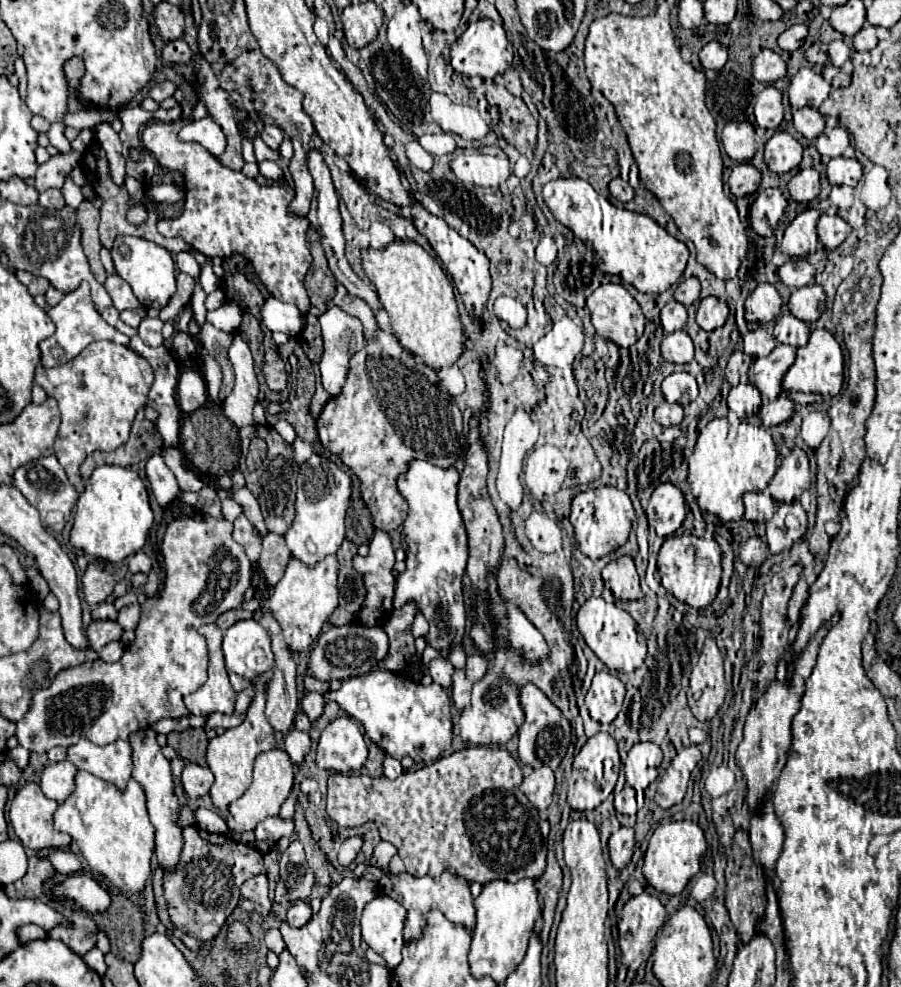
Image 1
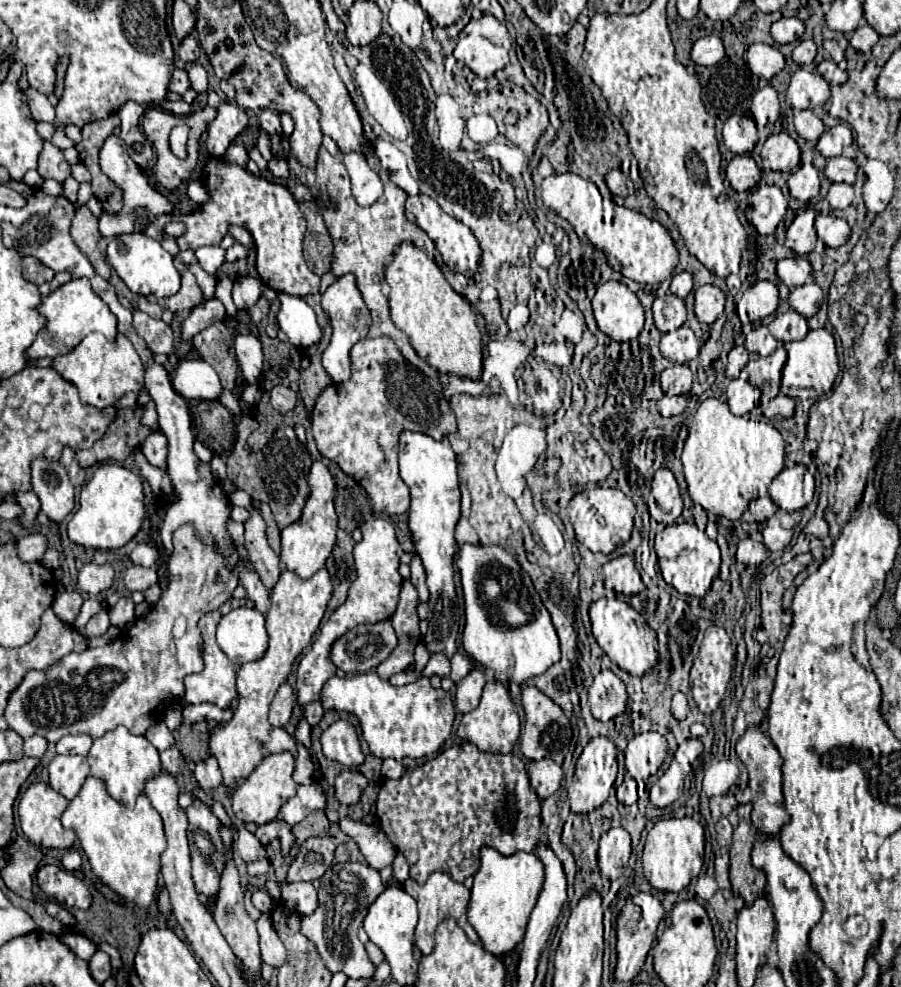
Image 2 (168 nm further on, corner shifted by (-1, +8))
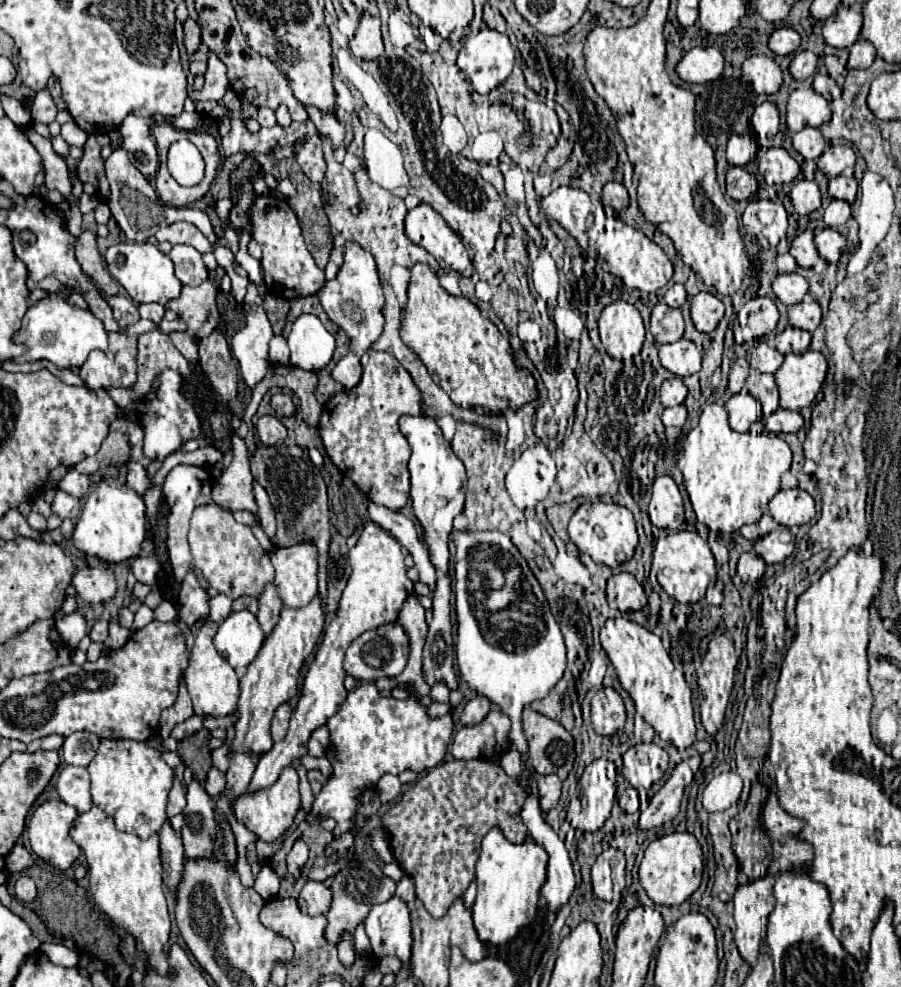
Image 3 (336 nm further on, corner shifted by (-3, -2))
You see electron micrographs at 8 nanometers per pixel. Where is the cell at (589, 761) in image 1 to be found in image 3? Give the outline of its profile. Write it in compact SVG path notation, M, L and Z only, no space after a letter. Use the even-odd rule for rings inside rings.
M598 758L584 768L576 796L570 800L566 818L578 830L598 830L610 816L616 798L616 780L610 760Z

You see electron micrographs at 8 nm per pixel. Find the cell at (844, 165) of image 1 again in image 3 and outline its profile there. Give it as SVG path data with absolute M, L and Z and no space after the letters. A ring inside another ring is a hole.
M840 174L828 182L828 194L846 202L854 202L858 192L858 181L850 174Z

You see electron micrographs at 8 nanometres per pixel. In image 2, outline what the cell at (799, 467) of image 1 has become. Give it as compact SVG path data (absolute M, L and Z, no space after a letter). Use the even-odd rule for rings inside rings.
M788 466L772 480L768 494L772 502L786 512L802 510L812 502L814 478L804 466Z

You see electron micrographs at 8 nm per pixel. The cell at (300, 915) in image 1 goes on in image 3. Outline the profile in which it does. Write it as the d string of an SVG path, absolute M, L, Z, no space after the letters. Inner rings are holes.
M306 882L300 892L300 902L304 902L306 912L310 916L326 914L330 906L330 890L322 882Z

